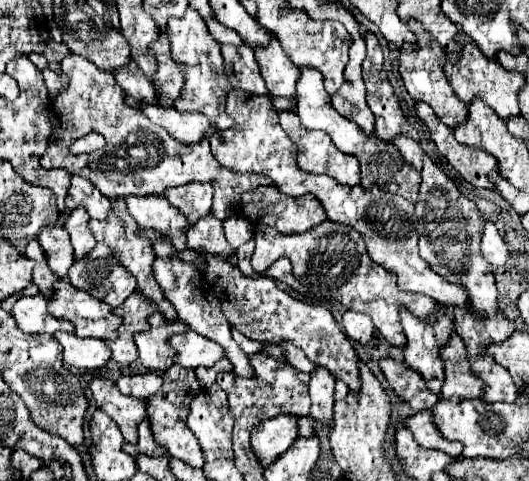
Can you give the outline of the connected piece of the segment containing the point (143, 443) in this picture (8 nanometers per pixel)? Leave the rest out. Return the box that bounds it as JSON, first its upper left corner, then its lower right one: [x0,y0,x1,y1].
[124,419,166,459]

